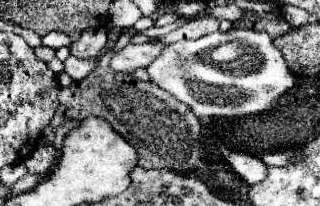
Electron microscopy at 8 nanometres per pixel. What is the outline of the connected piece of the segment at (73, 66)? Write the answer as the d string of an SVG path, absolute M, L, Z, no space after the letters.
M70 55L66 61L64 61L64 71L74 79L74 81L80 81L84 79L86 75L90 75L98 65L98 59L96 57L90 57L90 59L78 59L74 55Z

